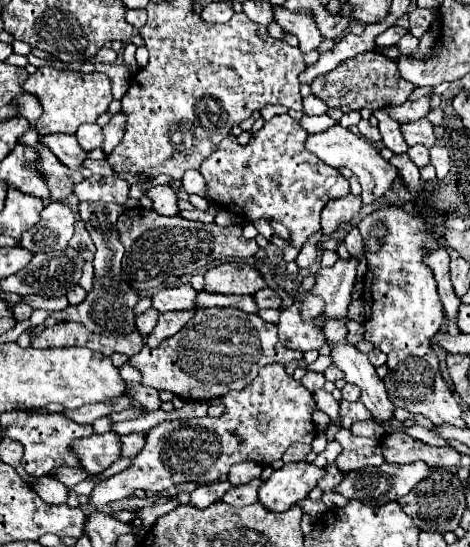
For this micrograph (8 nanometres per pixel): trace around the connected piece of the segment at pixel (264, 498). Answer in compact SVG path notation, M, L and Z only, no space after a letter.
M305 461L285 463L267 481L263 481L261 489L257 491L257 501L273 513L287 511L291 505L305 499L323 475L325 469Z

